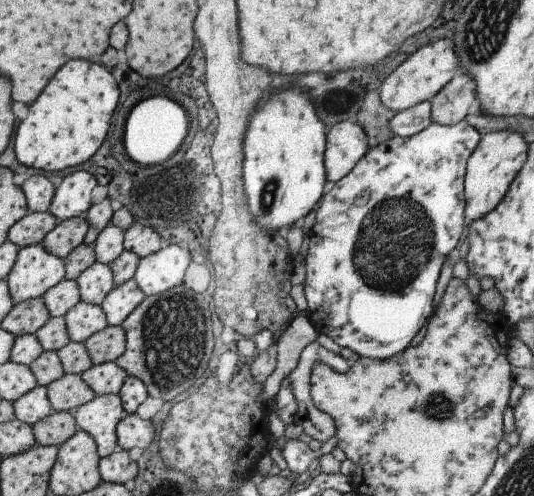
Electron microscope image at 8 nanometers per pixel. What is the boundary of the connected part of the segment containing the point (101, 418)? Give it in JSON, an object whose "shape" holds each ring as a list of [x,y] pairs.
{"shape":[[[118,394],[95,395],[90,402],[72,412],[76,428],[95,440],[100,458],[118,449],[115,426],[127,414],[123,411]]]}

